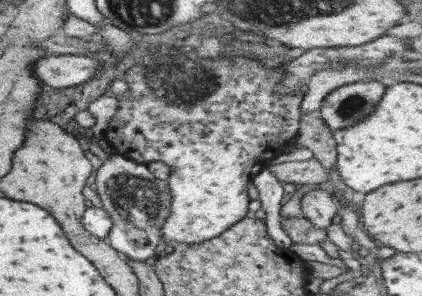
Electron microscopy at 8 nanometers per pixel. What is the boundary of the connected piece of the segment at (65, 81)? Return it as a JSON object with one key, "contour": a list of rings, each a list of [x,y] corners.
{"contour":[[[48,55],[36,59],[36,63],[32,65],[32,73],[44,85],[66,89],[90,81],[100,65],[103,64],[82,55]]]}

